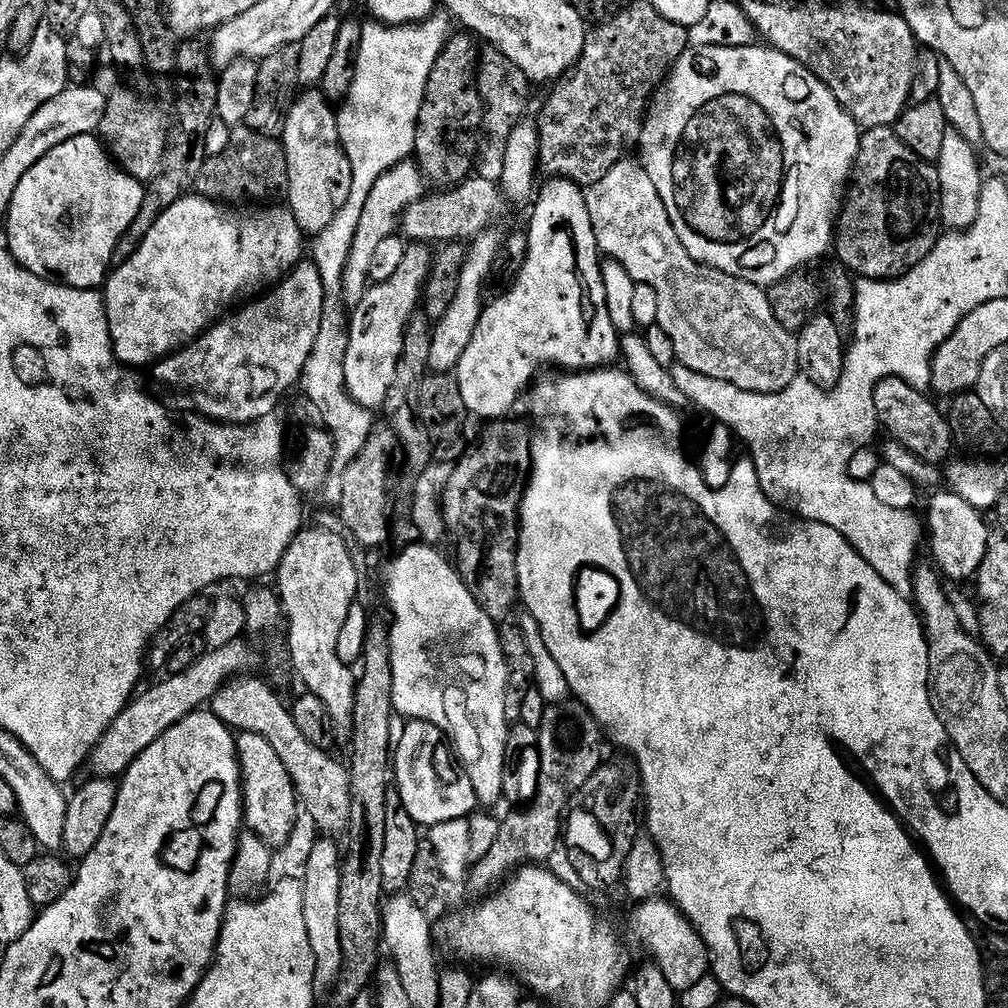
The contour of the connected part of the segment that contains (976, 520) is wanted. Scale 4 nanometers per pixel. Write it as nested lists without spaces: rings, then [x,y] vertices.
[[[943,490],[928,506],[926,534],[930,536],[930,548],[938,564],[937,569],[952,580],[973,579],[988,553],[991,538],[988,528],[977,509],[965,508],[960,496],[951,490]]]

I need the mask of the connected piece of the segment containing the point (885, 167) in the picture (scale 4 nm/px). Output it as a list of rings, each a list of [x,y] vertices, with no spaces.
[[[895,127],[867,129],[860,137],[856,165],[838,213],[835,259],[847,266],[849,273],[865,280],[896,280],[921,264],[934,250],[941,235],[940,179],[935,163],[918,158],[918,154],[898,138]]]

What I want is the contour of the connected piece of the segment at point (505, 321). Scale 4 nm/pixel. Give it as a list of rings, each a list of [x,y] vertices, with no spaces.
[[[552,178],[549,179],[547,183],[548,185],[546,185],[545,188],[543,185],[543,187],[539,189],[538,195],[531,205],[531,208],[533,207],[532,221],[526,225],[528,234],[528,257],[526,258],[526,262],[520,267],[520,273],[518,273],[516,279],[512,281],[508,291],[497,295],[495,299],[493,299],[496,301],[494,301],[493,304],[491,301],[491,303],[485,307],[484,313],[480,316],[478,326],[474,330],[474,338],[470,338],[470,346],[466,346],[466,354],[462,354],[458,366],[454,369],[454,377],[458,382],[458,390],[461,391],[462,399],[465,402],[466,412],[473,417],[474,415],[481,416],[481,421],[484,422],[505,419],[505,417],[511,413],[508,411],[519,402],[520,395],[522,395],[522,400],[525,393],[533,387],[534,381],[537,379],[536,371],[538,371],[539,368],[546,367],[547,364],[553,364],[553,366],[556,367],[553,369],[567,370],[569,373],[573,373],[585,370],[599,370],[615,365],[620,356],[620,341],[622,336],[617,332],[614,324],[611,322],[610,313],[607,310],[606,291],[602,280],[602,253],[600,247],[596,245],[594,226],[590,226],[590,210],[588,209],[588,197],[585,189],[581,187],[581,185],[575,184],[572,180]]]

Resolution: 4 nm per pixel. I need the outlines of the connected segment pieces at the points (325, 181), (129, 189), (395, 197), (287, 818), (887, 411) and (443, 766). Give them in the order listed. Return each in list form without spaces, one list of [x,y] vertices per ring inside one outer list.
[[[319,90],[301,91],[286,118],[286,130],[282,137],[288,167],[286,204],[292,209],[298,226],[312,238],[319,236],[322,230],[326,230],[326,226],[330,226],[330,222],[334,222],[338,210],[344,205],[344,200],[348,196],[348,187],[352,185],[352,167],[348,161],[348,155],[344,152],[344,143],[338,134],[336,113],[337,109],[333,101],[324,97],[323,92]]]
[[[95,135],[70,138],[70,142],[62,142],[62,146],[54,146],[54,150],[50,150],[50,154],[46,154],[46,158],[42,158],[30,170],[26,170],[22,182],[18,182],[18,190],[14,190],[12,205],[6,209],[6,216],[8,216],[7,251],[11,252],[12,257],[23,268],[30,270],[30,274],[34,274],[38,278],[52,280],[55,284],[65,284],[67,288],[99,289],[110,275],[110,269],[113,267],[112,255],[122,238],[122,234],[126,234],[126,230],[132,225],[134,218],[138,218],[138,214],[145,211],[146,204],[144,204],[144,196],[146,200],[145,185],[141,181],[129,176],[112,159],[109,149]]]
[[[409,158],[401,164],[396,164],[370,190],[370,198],[366,198],[366,210],[362,210],[362,218],[358,220],[358,231],[354,234],[354,246],[350,248],[350,258],[346,262],[344,271],[345,305],[355,306],[362,302],[364,293],[370,287],[368,275],[372,264],[373,255],[377,247],[386,238],[397,235],[401,227],[401,216],[404,211],[426,195],[426,181],[420,165],[415,159]]]
[[[241,732],[237,735],[237,760],[240,763],[242,818],[245,827],[263,838],[274,850],[285,845],[292,834],[298,801],[288,771],[274,748],[261,735]]]
[[[886,378],[878,382],[874,390],[874,410],[879,427],[883,431],[885,428],[891,439],[897,440],[906,450],[912,452],[917,461],[925,460],[928,464],[943,465],[953,455],[951,452],[954,452],[952,431],[947,415],[936,409],[931,398],[933,399],[931,395],[919,392],[914,386],[902,382],[902,378]]]
[[[422,718],[408,722],[402,738],[395,741],[394,788],[400,791],[399,807],[416,826],[462,820],[473,815],[478,808],[474,786],[468,773],[454,763],[449,741],[435,724],[427,724]]]

